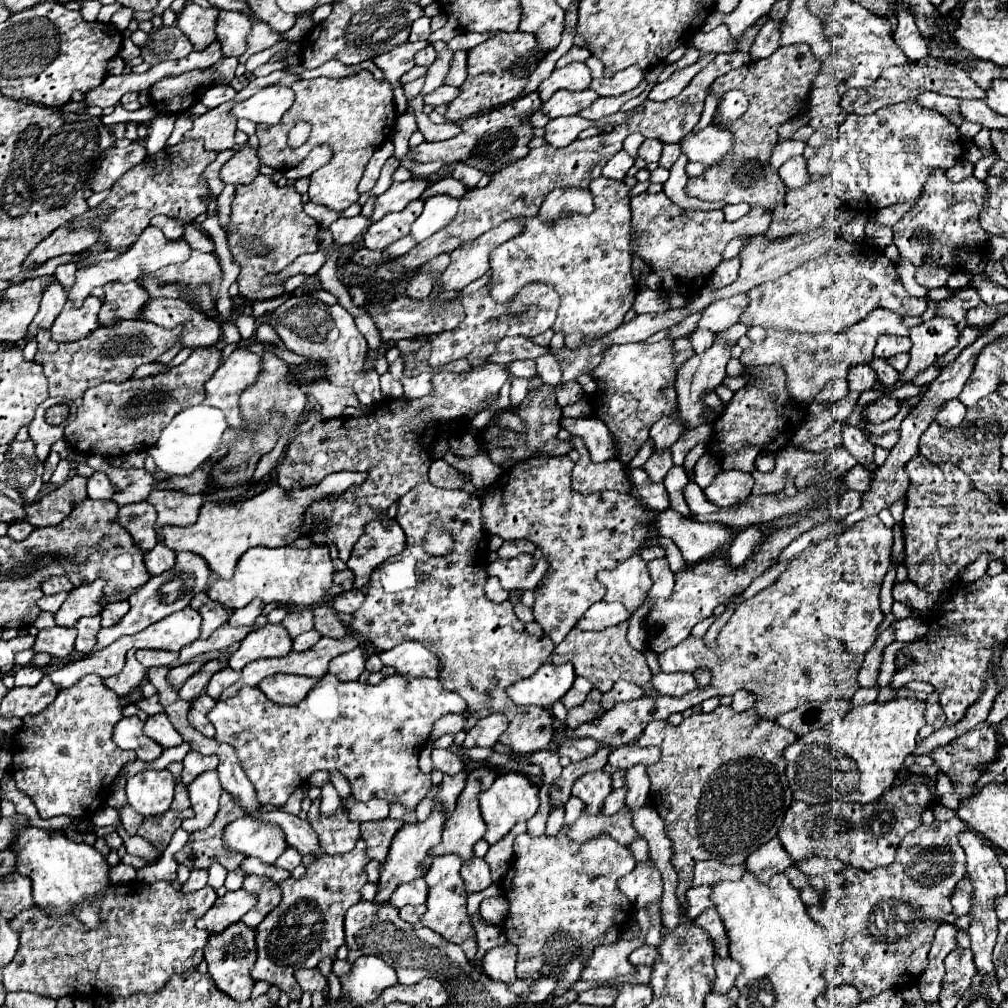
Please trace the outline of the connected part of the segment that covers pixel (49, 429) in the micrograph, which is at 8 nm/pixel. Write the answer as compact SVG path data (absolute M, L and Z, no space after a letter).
M48 397L48 399L38 407L34 421L28 425L30 439L32 439L34 445L36 445L36 457L38 457L40 463L46 461L52 443L56 443L58 439L62 439L62 435L64 435L64 427L66 427L64 423L62 423L62 425L48 425L48 423L46 423L46 417L44 417L46 411L48 411L52 405L58 405L58 403L68 405L68 409L70 409L68 419L74 419L76 405L74 405L72 401L68 401L68 399L58 399L58 397Z

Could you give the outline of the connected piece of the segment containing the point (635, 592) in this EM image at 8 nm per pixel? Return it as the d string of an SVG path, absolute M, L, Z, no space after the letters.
M638 553L612 571L600 571L596 579L606 587L604 601L618 601L628 609L628 613L634 613L640 607L648 595L646 591L652 587L646 563Z

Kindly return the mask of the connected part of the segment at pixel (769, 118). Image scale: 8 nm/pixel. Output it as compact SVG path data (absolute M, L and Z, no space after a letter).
M798 43L778 47L770 57L750 61L748 65L718 77L710 85L708 93L714 93L716 99L720 101L726 91L740 89L746 93L750 105L740 119L722 125L722 129L734 135L732 151L724 155L720 163L710 165L700 177L690 177L686 183L686 195L698 197L702 201L722 199L726 203L748 203L750 207L774 209L786 195L786 185L782 183L778 171L770 165L772 149L778 143L776 129L808 109L808 95L818 71L820 61L812 55L806 43Z

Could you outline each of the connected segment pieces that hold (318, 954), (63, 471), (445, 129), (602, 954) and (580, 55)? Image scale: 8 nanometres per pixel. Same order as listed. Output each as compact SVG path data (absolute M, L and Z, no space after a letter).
M360 839L350 853L316 859L308 867L306 877L300 881L290 877L278 885L282 889L280 905L256 927L258 957L250 971L254 981L268 981L284 991L290 1001L300 1001L302 989L294 981L294 971L300 967L316 967L322 957L334 957L336 949L344 945L344 915L360 901L368 861L366 845Z
M62 459L62 461L58 463L58 467L56 467L56 471L52 473L50 483L52 483L52 485L62 485L64 481L68 481L68 477L70 477L70 469L72 469L70 461L68 461L68 459Z
M416 95L412 101L412 111L414 111L414 117L416 117L416 123L418 123L418 129L424 133L426 141L444 141L444 139L452 139L456 137L462 129L456 125L456 123L442 123L442 125L434 125L428 115L422 111L422 95Z
M638 909L636 911L636 921L638 921L638 925L642 925L640 937L636 937L632 941L618 941L614 945L596 947L592 959L588 961L588 965L582 971L584 981L608 981L608 979L614 979L614 977L636 973L636 967L628 961L628 955L636 947L640 947L644 937L646 937L646 927L650 925L648 911Z
M574 45L568 53L564 53L564 55L558 59L556 67L564 67L564 65L568 65L568 63L572 63L572 61L586 61L588 57L590 57L590 51L588 51L588 49Z

